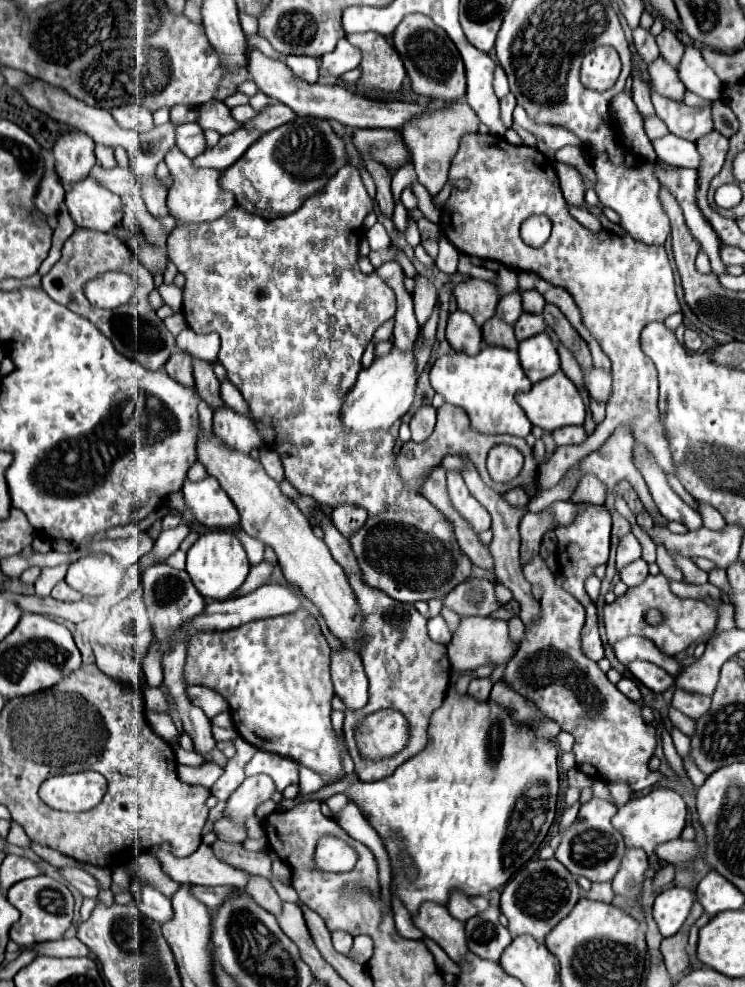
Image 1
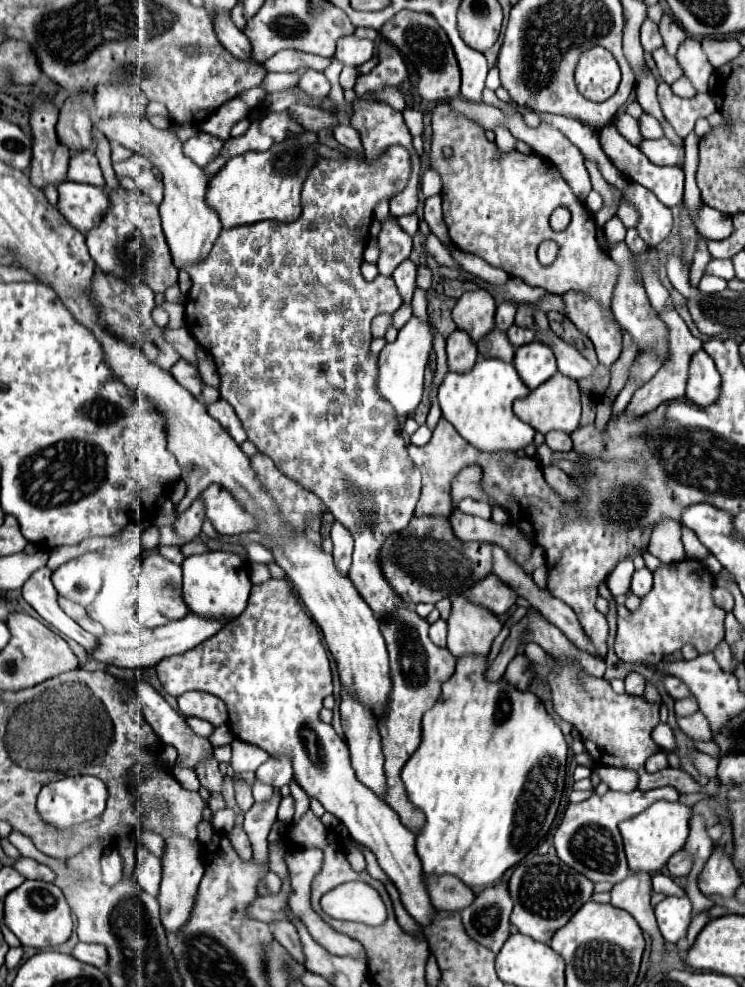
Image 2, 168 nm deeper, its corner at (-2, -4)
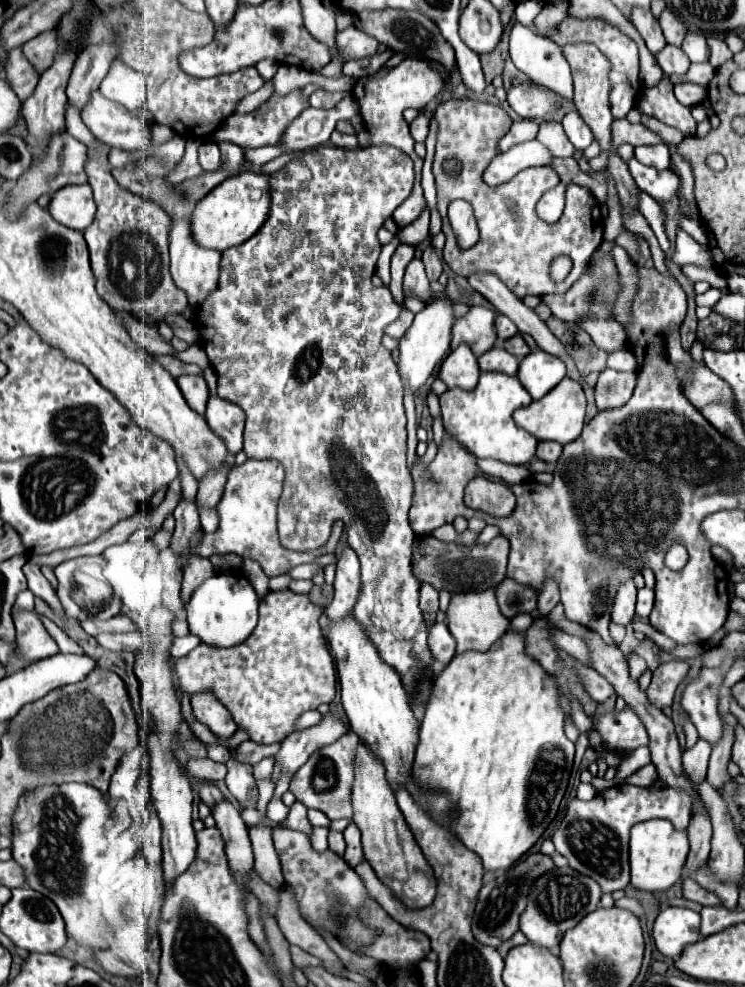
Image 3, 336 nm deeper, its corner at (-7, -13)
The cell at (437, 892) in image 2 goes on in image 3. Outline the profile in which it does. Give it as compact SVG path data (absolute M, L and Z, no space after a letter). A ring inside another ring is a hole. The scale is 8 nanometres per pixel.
M359 740L355 754L355 782L353 782L353 806L355 824L363 834L363 852L379 880L391 888L391 892L403 900L407 908L431 906L437 896L437 878L431 864L425 860L417 846L399 806L395 794L387 782L383 762Z

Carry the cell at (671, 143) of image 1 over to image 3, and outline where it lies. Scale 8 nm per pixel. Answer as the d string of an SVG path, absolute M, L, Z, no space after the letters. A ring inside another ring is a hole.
M665 144L659 146L637 146L635 148L635 158L645 164L653 166L657 170L667 170L669 168L669 150Z

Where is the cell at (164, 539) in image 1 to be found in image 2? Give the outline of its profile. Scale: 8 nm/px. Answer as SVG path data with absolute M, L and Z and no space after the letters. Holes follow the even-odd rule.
M196 497L196 501L178 517L174 529L186 541L190 541L190 539L198 537L200 527L202 527L202 521L204 521L204 505L202 505L202 497Z

